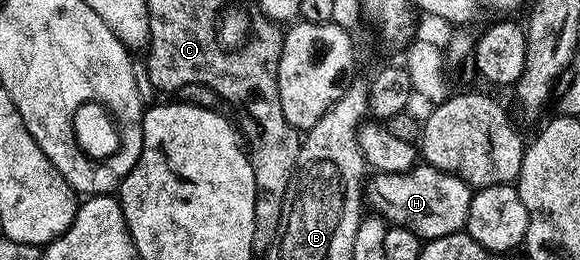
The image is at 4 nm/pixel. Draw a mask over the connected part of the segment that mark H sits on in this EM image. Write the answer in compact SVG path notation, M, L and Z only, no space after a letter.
M418 164L401 174L377 172L372 177L364 187L363 198L368 205L370 202L377 209L374 211L386 223L407 228L423 240L464 231L474 191L463 179L454 174L444 174L442 170L436 170L428 164Z

